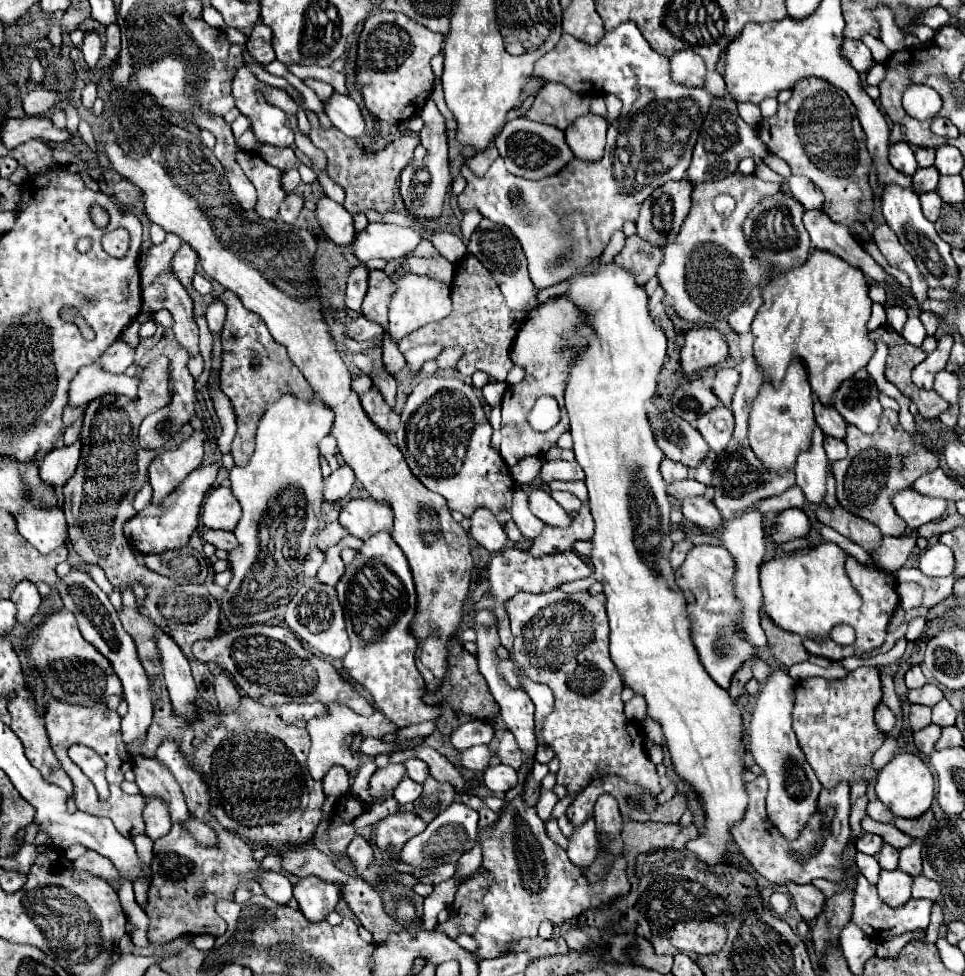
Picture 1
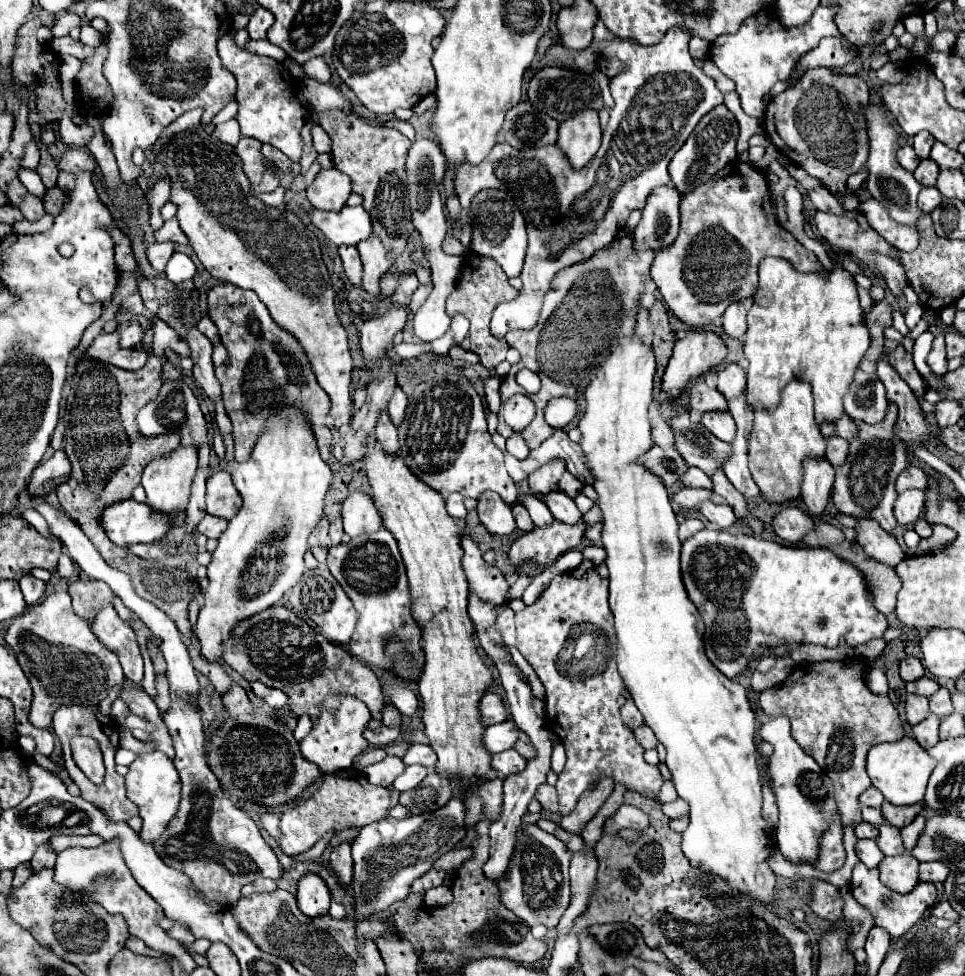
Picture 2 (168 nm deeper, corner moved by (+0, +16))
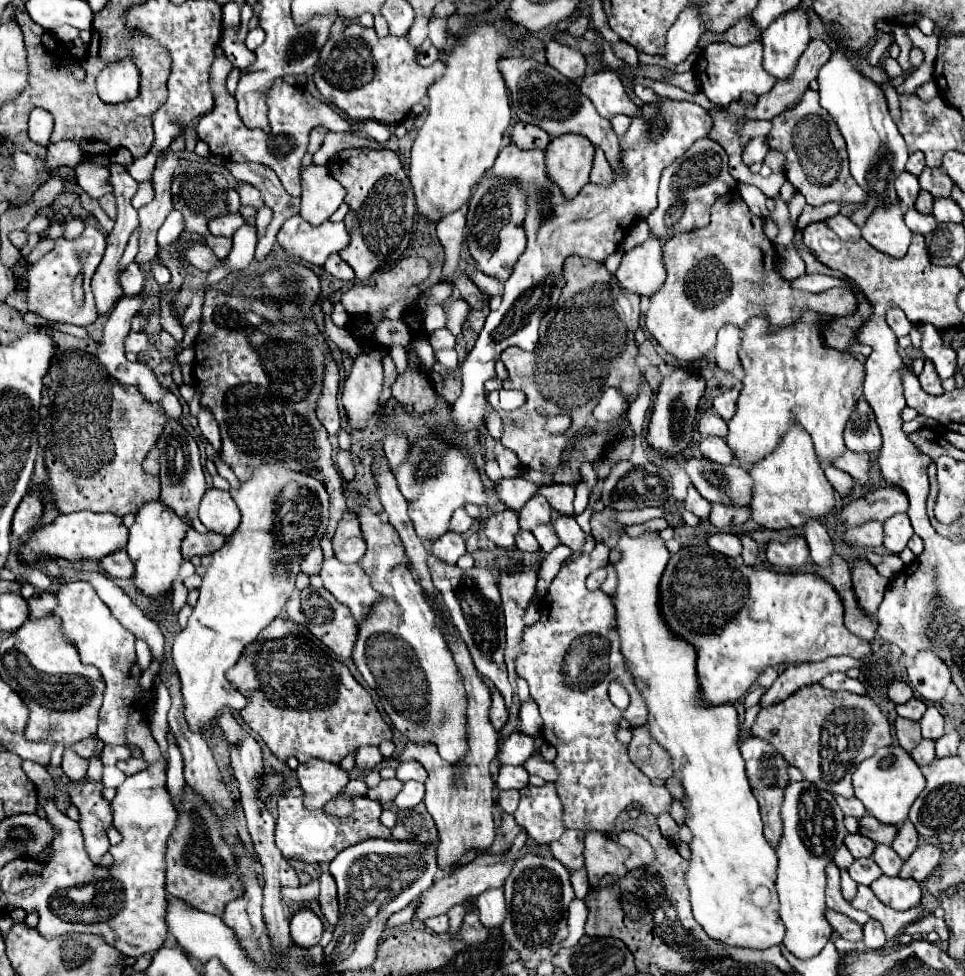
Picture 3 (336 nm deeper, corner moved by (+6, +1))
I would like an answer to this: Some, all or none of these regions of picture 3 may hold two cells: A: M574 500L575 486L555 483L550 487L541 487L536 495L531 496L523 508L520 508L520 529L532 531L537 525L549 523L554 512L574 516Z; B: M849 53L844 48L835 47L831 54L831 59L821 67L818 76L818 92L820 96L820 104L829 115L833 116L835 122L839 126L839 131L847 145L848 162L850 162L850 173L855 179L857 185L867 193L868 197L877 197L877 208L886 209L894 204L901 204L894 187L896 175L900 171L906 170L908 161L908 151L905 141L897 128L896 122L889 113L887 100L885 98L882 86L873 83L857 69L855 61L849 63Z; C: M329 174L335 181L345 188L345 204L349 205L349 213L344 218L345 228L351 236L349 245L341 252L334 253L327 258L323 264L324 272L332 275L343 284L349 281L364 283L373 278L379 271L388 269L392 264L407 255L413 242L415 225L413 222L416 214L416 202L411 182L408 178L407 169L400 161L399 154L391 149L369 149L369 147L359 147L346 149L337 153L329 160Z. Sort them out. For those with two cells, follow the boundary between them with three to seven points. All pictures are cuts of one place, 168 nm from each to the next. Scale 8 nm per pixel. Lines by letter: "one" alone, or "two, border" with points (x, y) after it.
A: two, border (536, 494), (540, 493), (546, 499), (553, 512)
B: one
C: two, border (339, 254), (353, 271), (356, 280)

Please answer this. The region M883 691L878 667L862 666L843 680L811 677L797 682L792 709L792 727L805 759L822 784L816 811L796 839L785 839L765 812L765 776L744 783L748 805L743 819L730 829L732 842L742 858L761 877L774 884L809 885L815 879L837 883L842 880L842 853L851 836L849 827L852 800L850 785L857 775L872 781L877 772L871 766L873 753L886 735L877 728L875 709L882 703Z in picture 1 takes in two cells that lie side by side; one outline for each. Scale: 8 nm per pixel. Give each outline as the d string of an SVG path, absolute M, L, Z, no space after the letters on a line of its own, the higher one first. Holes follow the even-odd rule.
M859 667L843 680L811 677L797 682L792 727L801 751L822 787L833 789L840 783L851 785L857 775L864 776L868 782L876 777L877 772L871 766L873 753L886 739L874 720L875 709L882 703L882 698L878 667Z
M760 775L744 785L748 796L747 809L743 819L732 826L730 834L742 858L761 877L778 885L788 882L809 885L817 878L835 883L842 880L842 853L851 836L849 813L853 802L850 784L840 783L833 789L821 788L816 811L796 839L782 837L765 812L765 776Z

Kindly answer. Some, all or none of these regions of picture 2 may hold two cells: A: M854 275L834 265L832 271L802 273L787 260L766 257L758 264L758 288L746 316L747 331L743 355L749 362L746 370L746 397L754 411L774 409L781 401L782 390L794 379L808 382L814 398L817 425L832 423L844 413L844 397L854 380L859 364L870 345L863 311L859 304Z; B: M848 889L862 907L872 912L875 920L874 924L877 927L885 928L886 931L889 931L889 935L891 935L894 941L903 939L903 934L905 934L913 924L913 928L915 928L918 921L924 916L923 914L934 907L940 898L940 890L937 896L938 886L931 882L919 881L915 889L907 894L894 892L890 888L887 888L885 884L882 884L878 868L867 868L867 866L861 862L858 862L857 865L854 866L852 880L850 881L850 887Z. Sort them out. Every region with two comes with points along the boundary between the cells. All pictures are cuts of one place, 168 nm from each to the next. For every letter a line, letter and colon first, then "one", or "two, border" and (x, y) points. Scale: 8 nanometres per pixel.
A: one
B: one

